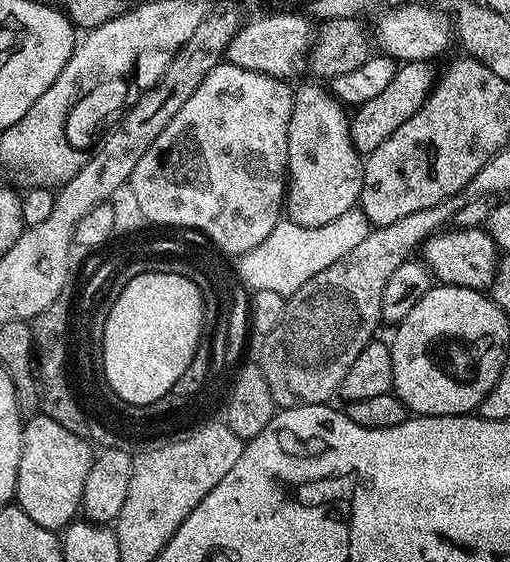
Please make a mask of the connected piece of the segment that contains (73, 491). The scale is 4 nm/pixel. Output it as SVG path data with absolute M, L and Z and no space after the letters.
M30 416L21 429L21 457L17 471L16 507L21 508L39 526L54 530L64 530L78 519L82 511L83 486L87 483L87 470L91 470L92 451L82 439L75 438L66 427L61 426L49 416Z

